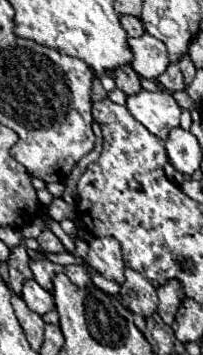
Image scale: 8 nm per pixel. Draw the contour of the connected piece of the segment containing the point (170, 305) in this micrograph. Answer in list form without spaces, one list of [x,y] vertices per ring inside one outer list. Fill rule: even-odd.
[[[169,281],[161,287],[157,287],[157,295],[159,295],[159,307],[157,307],[159,317],[163,319],[163,323],[173,325],[175,323],[175,311],[177,311],[177,307],[181,305],[181,301],[185,297],[179,283]]]

